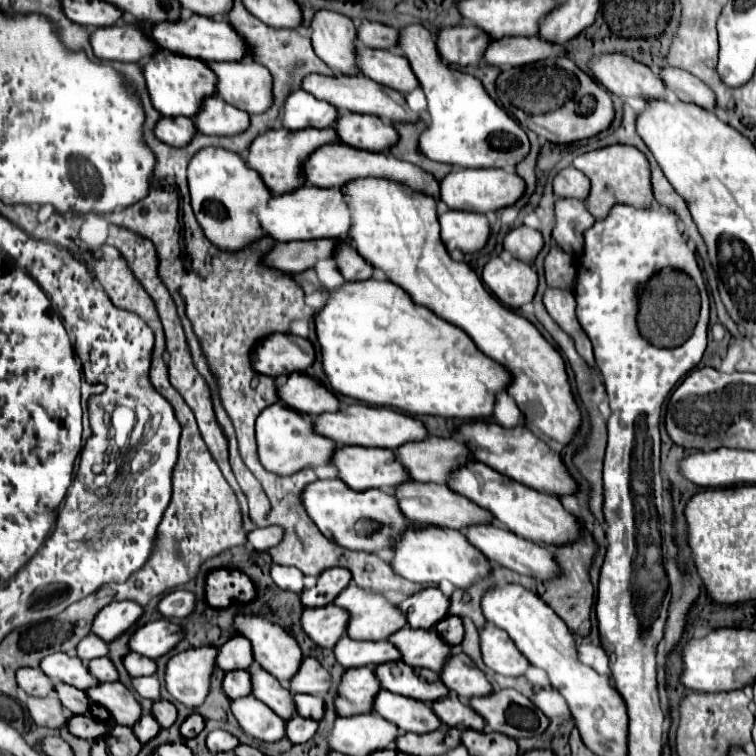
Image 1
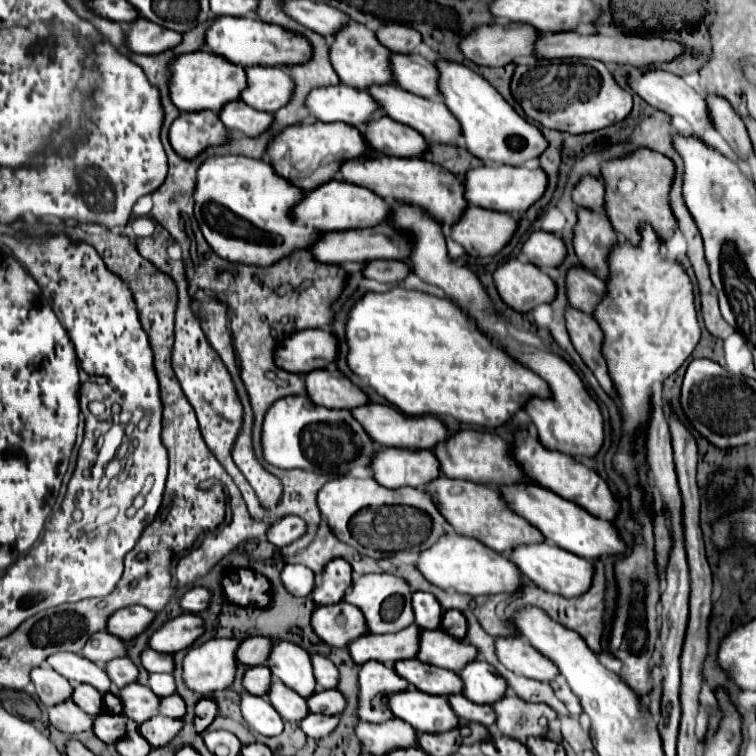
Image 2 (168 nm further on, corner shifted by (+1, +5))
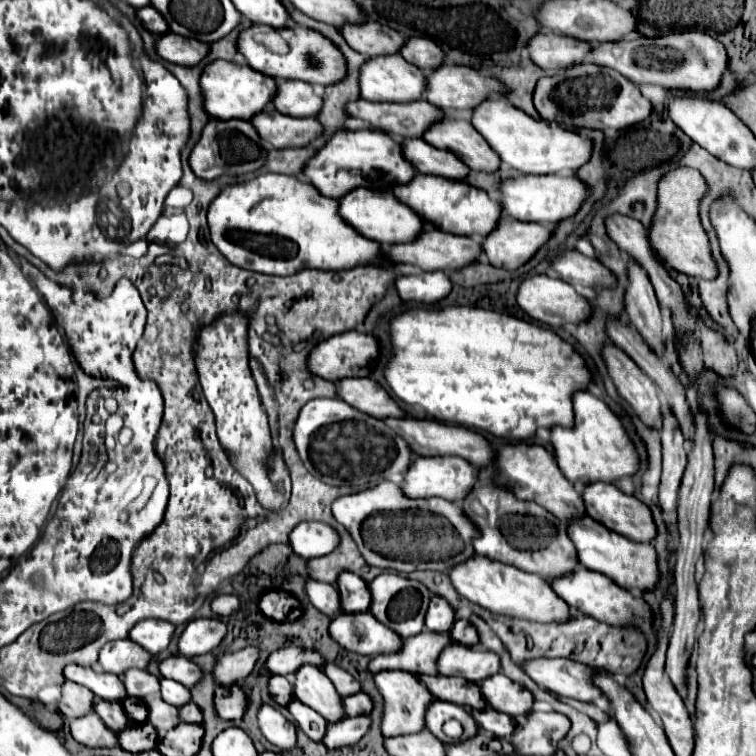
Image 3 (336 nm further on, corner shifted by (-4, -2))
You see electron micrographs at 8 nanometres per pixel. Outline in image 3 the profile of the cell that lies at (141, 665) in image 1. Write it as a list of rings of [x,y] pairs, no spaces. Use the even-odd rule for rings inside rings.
[[[183,655],[163,659],[159,663],[159,671],[161,671],[161,675],[165,679],[173,679],[173,681],[185,685],[185,687],[193,687],[201,679],[199,667],[193,661],[189,661],[187,657],[183,657]]]

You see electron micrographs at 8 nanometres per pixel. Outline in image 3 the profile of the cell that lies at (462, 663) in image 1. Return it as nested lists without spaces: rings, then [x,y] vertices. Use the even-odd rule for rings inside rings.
[[[503,673],[485,679],[481,683],[481,695],[487,707],[513,717],[521,717],[525,715],[525,711],[531,711],[531,703],[533,703],[533,695],[525,687],[513,683]]]

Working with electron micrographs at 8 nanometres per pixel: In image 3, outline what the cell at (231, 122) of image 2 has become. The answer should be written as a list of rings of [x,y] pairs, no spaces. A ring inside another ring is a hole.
[[[265,107],[249,119],[259,137],[275,149],[285,147],[301,147],[313,141],[321,133],[321,123],[315,117],[289,117],[273,111],[273,107]]]

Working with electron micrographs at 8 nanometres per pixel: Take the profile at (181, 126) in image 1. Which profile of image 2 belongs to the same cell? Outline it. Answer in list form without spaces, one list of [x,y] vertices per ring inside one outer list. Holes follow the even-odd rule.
[[[212,110],[182,112],[170,128],[170,144],[184,158],[196,158],[208,146],[222,146],[228,140],[228,128],[224,128],[220,116]]]

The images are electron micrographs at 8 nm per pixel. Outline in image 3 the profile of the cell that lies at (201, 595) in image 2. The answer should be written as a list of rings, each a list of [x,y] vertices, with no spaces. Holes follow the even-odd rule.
[[[217,595],[211,601],[211,611],[215,615],[231,615],[239,609],[239,599],[235,595]]]

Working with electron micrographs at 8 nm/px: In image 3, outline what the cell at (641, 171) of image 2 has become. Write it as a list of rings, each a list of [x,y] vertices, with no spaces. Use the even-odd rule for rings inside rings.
[[[681,165],[667,171],[657,183],[657,209],[647,227],[647,241],[665,267],[697,279],[713,279],[717,269],[709,251],[709,239],[699,221],[699,199],[703,193],[705,181],[697,169]]]

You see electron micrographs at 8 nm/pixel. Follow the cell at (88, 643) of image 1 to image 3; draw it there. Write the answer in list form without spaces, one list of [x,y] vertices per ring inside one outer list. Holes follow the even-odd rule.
[[[119,639],[105,643],[99,651],[99,665],[107,673],[121,675],[129,667],[145,669],[151,659],[151,653],[147,653],[143,647],[129,639]]]

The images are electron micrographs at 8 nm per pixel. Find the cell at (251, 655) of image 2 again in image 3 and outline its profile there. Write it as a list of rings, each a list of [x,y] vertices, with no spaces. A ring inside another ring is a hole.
[[[283,647],[283,649],[273,651],[267,657],[265,667],[273,675],[291,675],[293,671],[297,671],[297,667],[301,667],[305,663],[317,665],[317,667],[325,665],[321,655],[317,655],[315,651],[307,651],[301,647]]]

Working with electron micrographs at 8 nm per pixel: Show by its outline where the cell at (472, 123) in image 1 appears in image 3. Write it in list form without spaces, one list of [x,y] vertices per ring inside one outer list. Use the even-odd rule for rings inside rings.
[[[501,97],[483,99],[477,107],[473,107],[471,125],[481,131],[483,139],[489,143],[489,147],[499,155],[501,163],[521,171],[521,173],[573,173],[583,163],[589,161],[591,155],[591,143],[577,133],[565,131],[565,129],[553,129],[543,121],[531,119],[521,109],[513,107],[509,101]]]

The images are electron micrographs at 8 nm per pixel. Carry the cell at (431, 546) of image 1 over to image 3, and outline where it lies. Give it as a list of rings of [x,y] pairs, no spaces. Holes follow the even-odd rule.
[[[475,555],[475,557],[451,567],[451,571],[447,571],[447,577],[459,595],[469,599],[471,603],[477,603],[477,605],[489,609],[491,613],[533,619],[539,623],[569,619],[567,603],[561,597],[553,595],[553,589],[549,587],[549,583],[545,583],[543,577],[521,571],[513,565],[503,565],[499,561]],[[503,569],[505,569],[505,573],[503,573]]]

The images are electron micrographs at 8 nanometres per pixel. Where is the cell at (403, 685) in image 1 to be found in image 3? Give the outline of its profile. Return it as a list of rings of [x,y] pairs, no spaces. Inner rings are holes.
[[[417,675],[417,679],[429,689],[435,699],[449,701],[463,707],[485,707],[481,695],[477,695],[477,685],[461,677],[443,677],[443,675]]]

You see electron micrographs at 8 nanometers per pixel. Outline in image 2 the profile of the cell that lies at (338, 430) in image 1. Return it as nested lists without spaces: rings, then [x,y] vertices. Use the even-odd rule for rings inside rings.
[[[364,404],[352,410],[354,418],[364,426],[364,430],[372,436],[380,446],[400,446],[400,448],[424,448],[432,450],[440,440],[448,438],[448,428],[436,416],[406,416],[394,406],[388,404]]]

